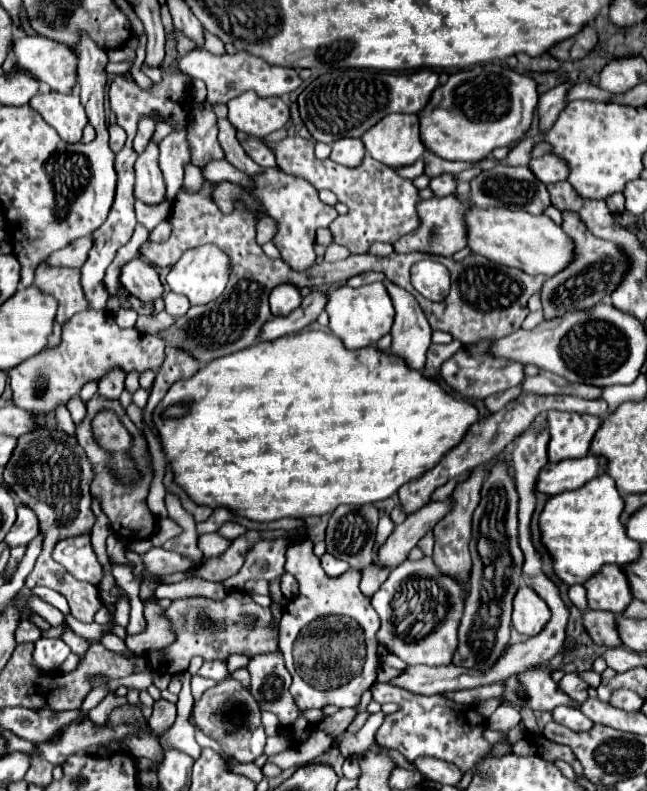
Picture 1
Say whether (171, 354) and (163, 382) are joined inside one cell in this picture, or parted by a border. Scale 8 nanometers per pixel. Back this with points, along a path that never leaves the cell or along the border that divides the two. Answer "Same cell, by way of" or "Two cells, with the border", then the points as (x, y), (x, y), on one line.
Same cell, by way of (161, 381)

